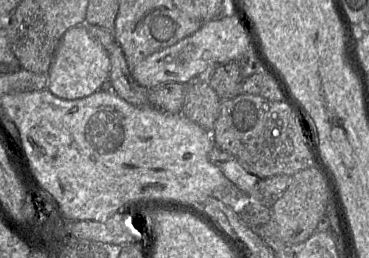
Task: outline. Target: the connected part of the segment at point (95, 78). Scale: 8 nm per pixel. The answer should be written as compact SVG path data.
M87 24L68 29L62 36L48 71L47 89L63 100L88 97L109 80L109 52L88 32Z

